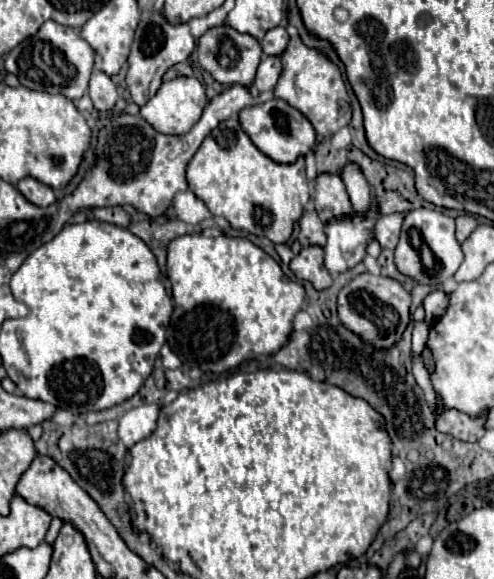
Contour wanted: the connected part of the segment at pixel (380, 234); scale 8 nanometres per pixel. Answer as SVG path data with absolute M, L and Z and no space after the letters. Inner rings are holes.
M388 214L388 216L380 216L374 224L374 236L380 242L382 248L390 248L394 250L400 238L400 230L402 230L402 214Z

